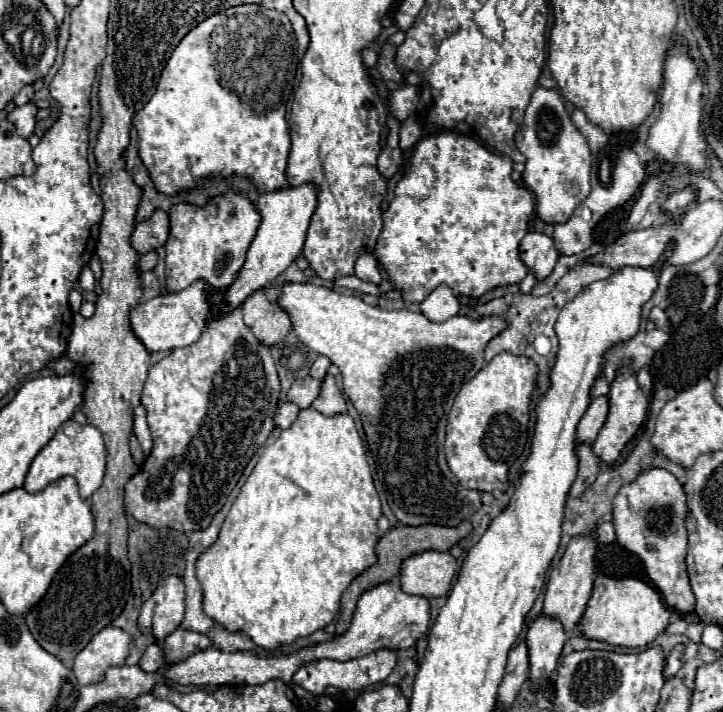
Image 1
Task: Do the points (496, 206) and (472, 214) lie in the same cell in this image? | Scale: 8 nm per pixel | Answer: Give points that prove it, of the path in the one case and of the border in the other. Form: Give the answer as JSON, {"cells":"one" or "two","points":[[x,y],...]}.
{"cells":"one","points":[[484,206]]}

